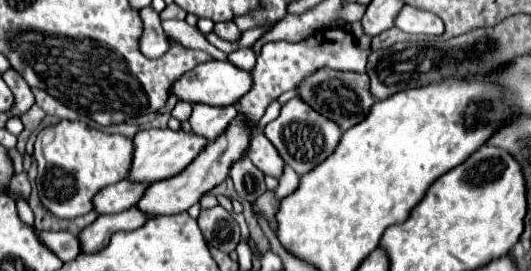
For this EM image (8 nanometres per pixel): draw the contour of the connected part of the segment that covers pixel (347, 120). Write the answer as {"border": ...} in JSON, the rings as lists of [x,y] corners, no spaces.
{"border":[[[332,68],[316,70],[308,78],[304,78],[304,82],[300,82],[300,86],[296,86],[296,92],[304,102],[308,102],[308,106],[312,106],[318,114],[324,114],[328,120],[336,122],[342,130],[348,130],[352,126],[360,124],[368,116],[368,112],[374,104],[374,98],[368,90],[366,74],[338,72]]]}

